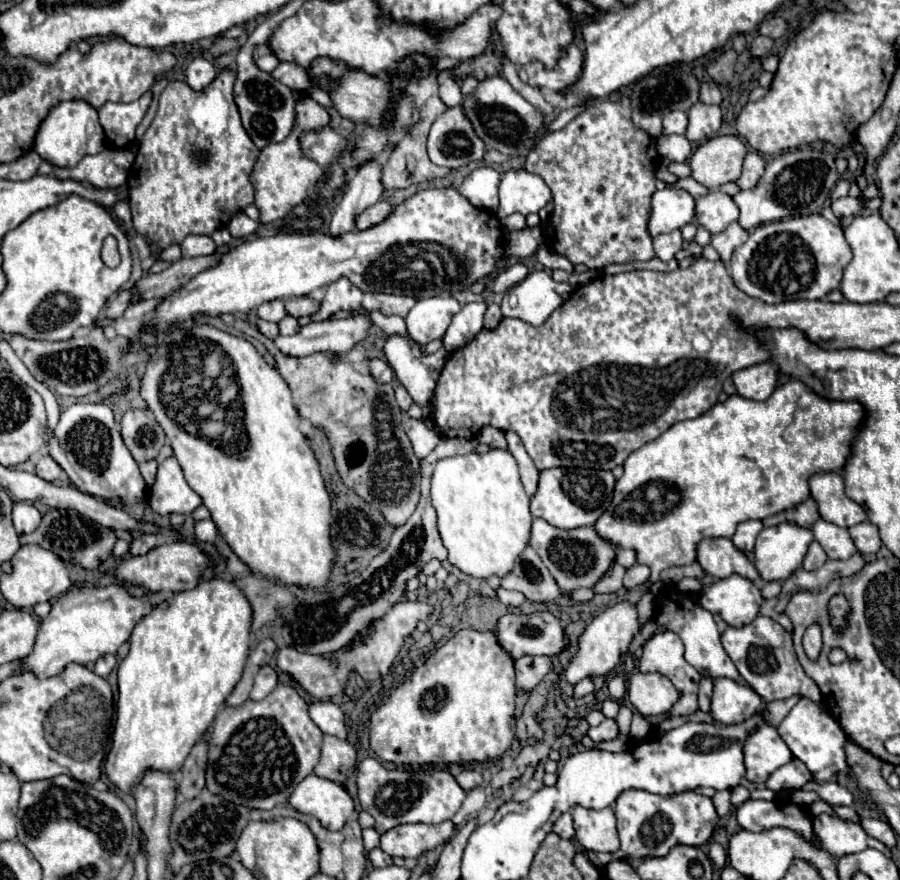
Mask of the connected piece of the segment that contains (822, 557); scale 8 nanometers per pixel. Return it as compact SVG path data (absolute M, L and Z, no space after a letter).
M814 540L814 542L810 544L810 548L808 548L808 554L806 554L804 562L802 562L802 568L804 568L804 570L816 570L816 568L820 568L826 560L828 560L826 552L824 552L822 546Z

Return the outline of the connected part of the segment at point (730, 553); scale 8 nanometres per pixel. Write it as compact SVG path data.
M704 538L696 546L696 562L714 578L728 578L734 572L748 580L758 578L754 564L732 544L730 538Z

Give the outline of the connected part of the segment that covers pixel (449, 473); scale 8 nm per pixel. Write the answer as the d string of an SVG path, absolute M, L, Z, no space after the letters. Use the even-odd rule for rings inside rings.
M488 450L486 454L470 452L440 460L432 474L432 506L438 512L438 530L448 550L448 562L468 576L484 580L490 576L504 578L512 572L516 556L520 556L530 542L530 498L522 488L516 460L508 450Z

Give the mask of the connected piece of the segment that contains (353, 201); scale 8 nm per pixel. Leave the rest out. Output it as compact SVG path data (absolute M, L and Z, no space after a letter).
M368 160L368 164L362 164L354 176L348 180L346 192L336 206L336 212L330 222L330 234L338 236L342 232L352 232L356 216L376 204L384 192L382 186L382 166L378 160Z

